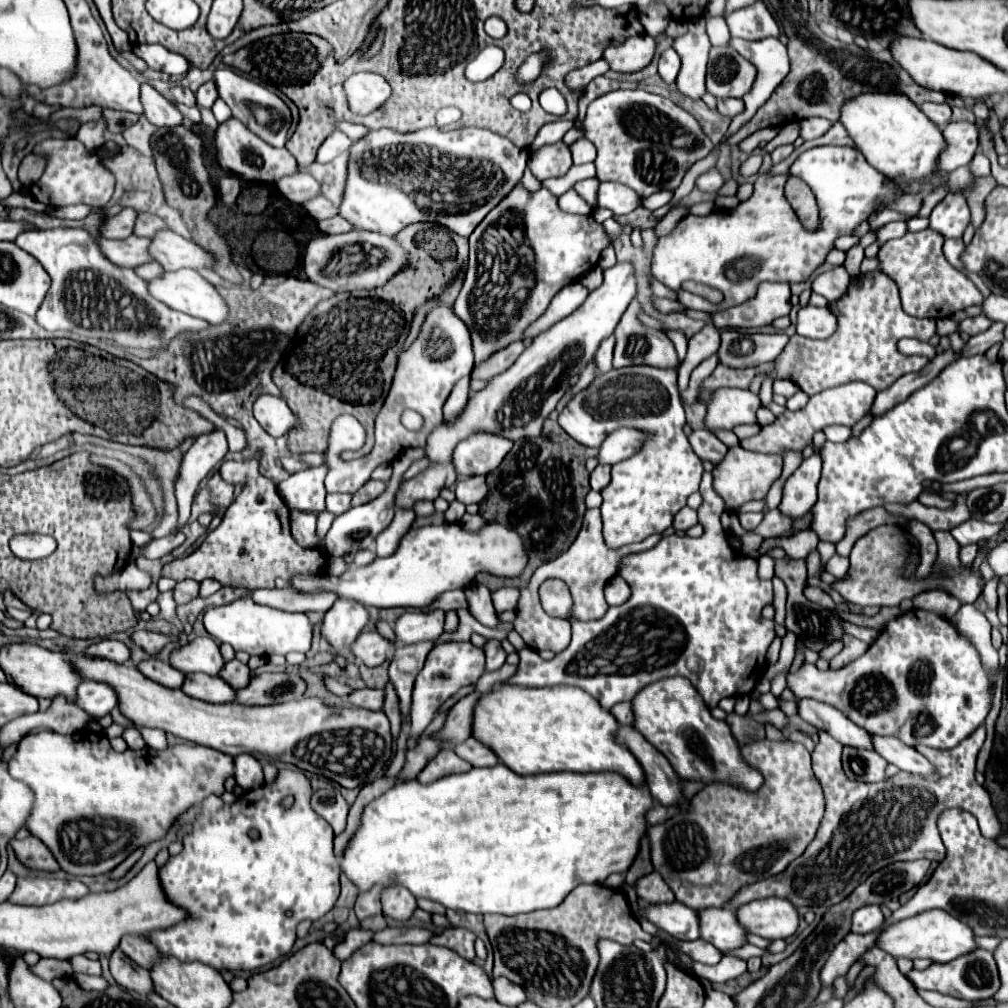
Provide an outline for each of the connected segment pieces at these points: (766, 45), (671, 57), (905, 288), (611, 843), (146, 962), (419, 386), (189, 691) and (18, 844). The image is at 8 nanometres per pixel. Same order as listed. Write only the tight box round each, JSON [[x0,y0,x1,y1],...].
[[726,37,790,133],[658,49,680,83],[878,229,984,319],[340,763,652,915],[120,935,160,971],[326,307,474,493],[182,675,236,703],[10,837,58,871]]

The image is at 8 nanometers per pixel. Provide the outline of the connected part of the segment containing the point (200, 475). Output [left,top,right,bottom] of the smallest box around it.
[174,429,228,533]

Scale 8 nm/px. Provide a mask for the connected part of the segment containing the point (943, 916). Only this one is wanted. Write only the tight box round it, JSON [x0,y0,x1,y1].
[878,909,978,963]

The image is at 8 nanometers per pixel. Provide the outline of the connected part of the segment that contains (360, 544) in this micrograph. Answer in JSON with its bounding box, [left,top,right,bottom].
[326,479,398,557]

